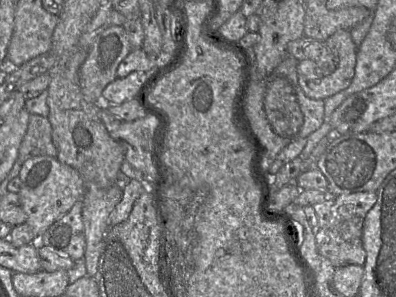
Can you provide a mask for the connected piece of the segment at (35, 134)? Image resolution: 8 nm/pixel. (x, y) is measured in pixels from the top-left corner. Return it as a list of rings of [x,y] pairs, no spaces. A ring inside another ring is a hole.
[[[30,114],[26,134],[18,150],[22,164],[36,156],[57,157],[57,149],[52,141],[52,127],[48,117]]]

